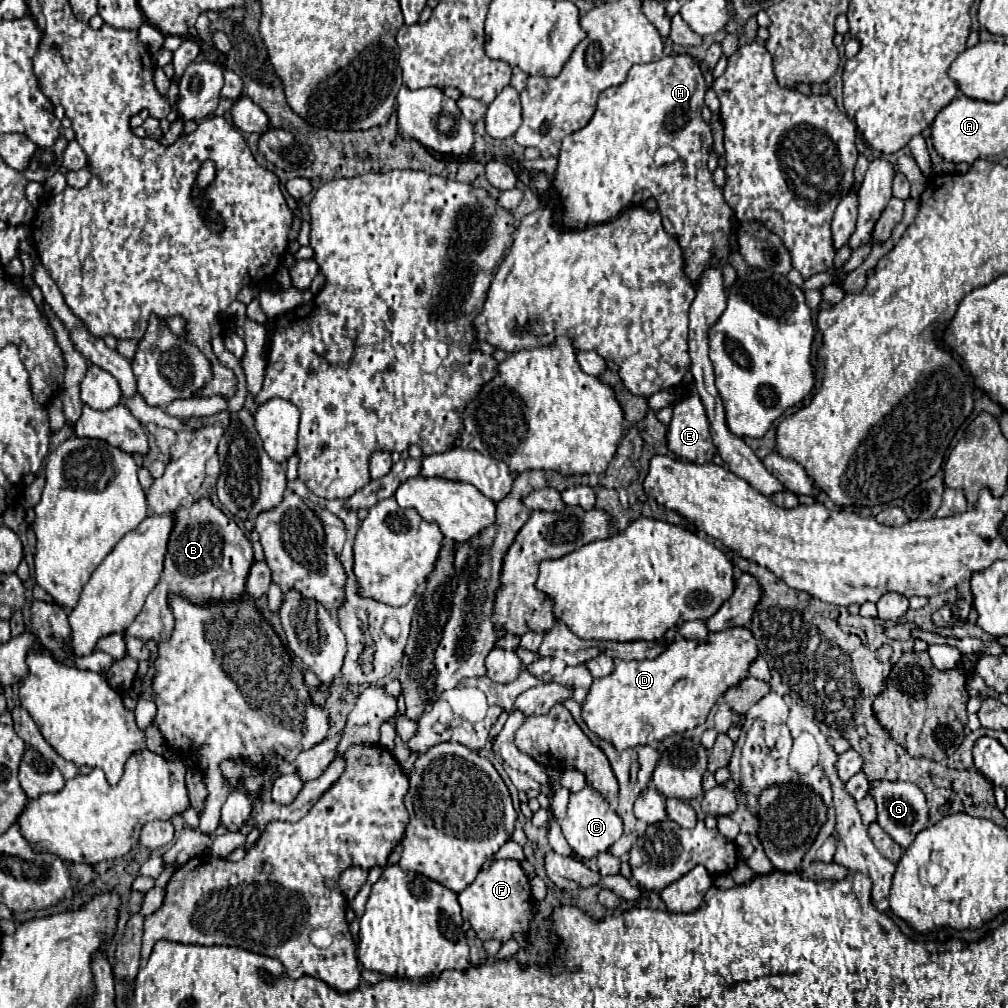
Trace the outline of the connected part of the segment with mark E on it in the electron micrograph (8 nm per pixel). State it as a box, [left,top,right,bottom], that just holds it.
[666,392,716,464]

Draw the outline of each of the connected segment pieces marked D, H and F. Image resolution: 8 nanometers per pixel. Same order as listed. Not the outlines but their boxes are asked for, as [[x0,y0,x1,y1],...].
[[582,626,758,750],[554,54,734,282],[458,860,536,948]]

